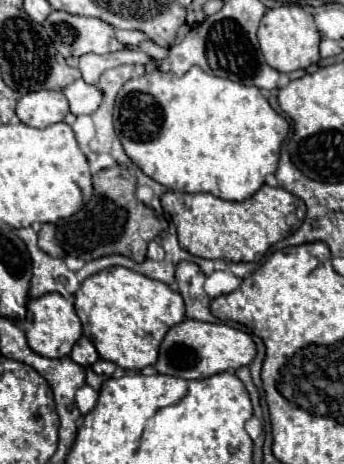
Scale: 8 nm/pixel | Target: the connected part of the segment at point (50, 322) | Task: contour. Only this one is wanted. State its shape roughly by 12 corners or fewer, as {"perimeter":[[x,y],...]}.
{"perimeter":[[50,292],[30,300],[24,326],[30,348],[68,356],[82,336],[74,304]]}

